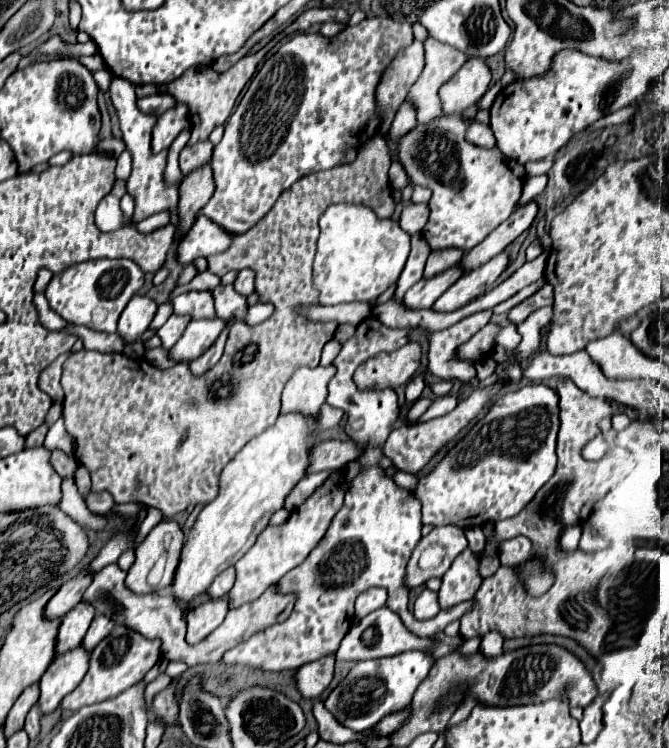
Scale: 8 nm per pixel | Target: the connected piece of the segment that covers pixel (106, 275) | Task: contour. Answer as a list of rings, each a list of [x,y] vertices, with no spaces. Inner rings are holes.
[[[130,258],[88,260],[88,262],[76,264],[74,268],[72,268],[74,276],[70,280],[64,280],[66,274],[56,274],[50,280],[44,292],[50,308],[56,310],[66,322],[84,324],[86,328],[96,332],[106,332],[106,334],[116,332],[116,322],[120,312],[124,310],[124,304],[128,304],[130,298],[144,284],[144,272]]]

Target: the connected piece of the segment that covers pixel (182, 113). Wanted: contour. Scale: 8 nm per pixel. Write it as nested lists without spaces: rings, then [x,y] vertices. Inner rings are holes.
[[[176,104],[168,112],[158,116],[158,122],[152,130],[152,150],[158,154],[174,142],[174,138],[190,124],[190,114],[186,104]]]

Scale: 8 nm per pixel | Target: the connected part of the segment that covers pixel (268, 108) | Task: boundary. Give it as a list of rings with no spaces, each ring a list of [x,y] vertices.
[[[378,16],[366,18],[356,26],[346,26],[332,38],[326,38],[318,32],[296,32],[278,48],[274,56],[262,64],[246,94],[242,96],[236,112],[226,122],[224,138],[218,146],[214,146],[210,162],[214,170],[216,192],[200,210],[200,214],[206,214],[232,234],[244,234],[264,214],[268,214],[278,196],[296,180],[306,174],[330,170],[342,164],[348,148],[358,150],[378,132],[378,120],[382,120],[382,116],[378,112],[376,88],[394,56],[412,42],[412,22],[396,22],[392,18]]]

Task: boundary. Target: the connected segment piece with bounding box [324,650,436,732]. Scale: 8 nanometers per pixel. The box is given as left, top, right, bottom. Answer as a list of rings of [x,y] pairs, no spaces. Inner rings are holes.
[[[422,650],[402,652],[398,656],[388,656],[382,660],[358,662],[348,672],[348,676],[330,692],[324,706],[342,726],[346,726],[354,732],[372,728],[384,716],[402,712],[410,706],[418,684],[428,676],[434,662],[436,662],[436,658],[430,652],[422,652]]]

